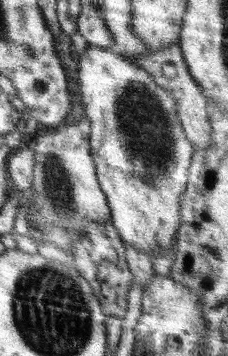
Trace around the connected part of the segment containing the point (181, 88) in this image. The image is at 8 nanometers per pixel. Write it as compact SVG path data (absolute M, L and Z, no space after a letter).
M173 44L164 47L161 51L155 51L152 54L145 54L138 59L141 67L151 75L155 83L165 91L171 93L178 109L178 118L185 132L185 137L193 144L197 151L208 149L212 138L211 124L209 124L207 97L199 87L199 84L189 75L187 64L182 56L180 45Z

